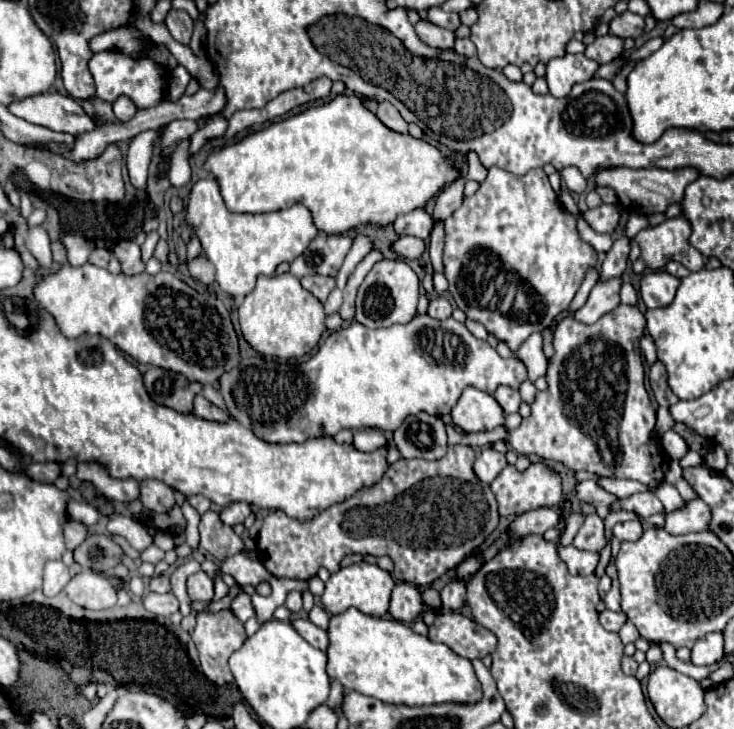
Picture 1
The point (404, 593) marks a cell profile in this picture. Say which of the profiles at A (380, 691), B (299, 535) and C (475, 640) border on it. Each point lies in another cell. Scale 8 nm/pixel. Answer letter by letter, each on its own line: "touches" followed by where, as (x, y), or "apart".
A: touches (401, 622)
B: touches (410, 582)
C: touches (424, 601)

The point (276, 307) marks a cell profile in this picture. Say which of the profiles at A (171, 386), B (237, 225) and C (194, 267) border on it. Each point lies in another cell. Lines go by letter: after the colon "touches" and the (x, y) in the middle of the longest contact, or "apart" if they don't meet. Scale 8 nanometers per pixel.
A: apart
B: touches (255, 283)
C: apart

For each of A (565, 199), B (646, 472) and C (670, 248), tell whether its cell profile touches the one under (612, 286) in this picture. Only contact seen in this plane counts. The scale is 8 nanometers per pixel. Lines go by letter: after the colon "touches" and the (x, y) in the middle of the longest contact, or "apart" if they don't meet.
A: apart
B: touches (597, 320)
C: apart

